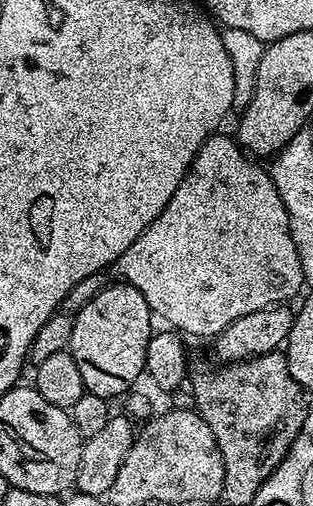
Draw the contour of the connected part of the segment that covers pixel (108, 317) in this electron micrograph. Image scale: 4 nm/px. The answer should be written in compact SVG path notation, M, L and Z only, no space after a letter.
M125 282L117 283L107 283L106 288L100 290L100 294L96 294L96 298L92 298L92 302L88 302L88 306L84 306L76 313L68 349L76 366L80 366L80 374L84 378L86 390L107 398L125 397L135 387L133 384L137 382L138 375L141 377L146 371L148 342L152 335L152 329L150 329L152 313L148 302L144 302L144 294L140 294L140 290L136 290L136 286Z

